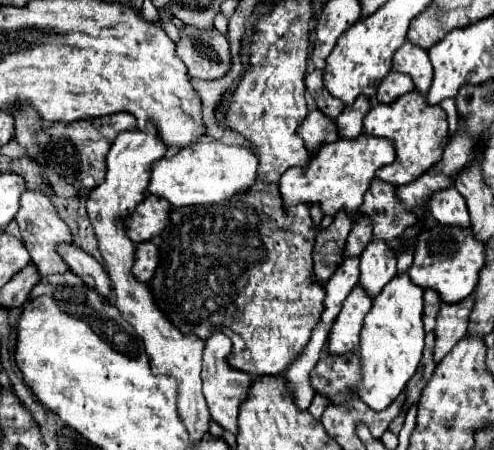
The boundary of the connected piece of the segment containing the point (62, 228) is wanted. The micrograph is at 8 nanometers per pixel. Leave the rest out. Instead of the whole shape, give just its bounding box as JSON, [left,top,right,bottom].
[16,191,72,275]

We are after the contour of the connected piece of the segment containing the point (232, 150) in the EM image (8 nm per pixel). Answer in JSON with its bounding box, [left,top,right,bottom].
[148,139,258,207]

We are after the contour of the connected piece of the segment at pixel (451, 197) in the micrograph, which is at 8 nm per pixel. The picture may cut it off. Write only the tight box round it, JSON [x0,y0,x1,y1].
[430,187,470,227]

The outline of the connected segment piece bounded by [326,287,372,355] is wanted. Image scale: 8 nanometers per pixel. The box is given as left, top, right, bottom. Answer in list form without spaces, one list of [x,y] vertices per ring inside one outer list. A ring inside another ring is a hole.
[[[354,289],[342,305],[338,313],[330,337],[326,341],[328,355],[346,355],[358,347],[358,335],[362,329],[364,315],[370,311],[372,299],[364,293],[364,289]]]

